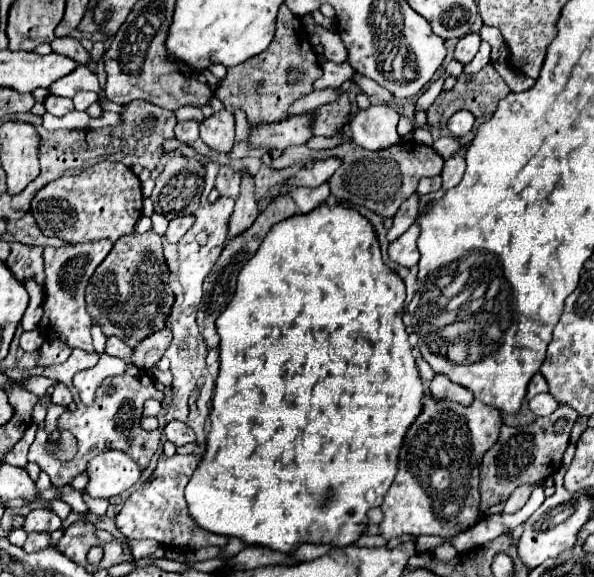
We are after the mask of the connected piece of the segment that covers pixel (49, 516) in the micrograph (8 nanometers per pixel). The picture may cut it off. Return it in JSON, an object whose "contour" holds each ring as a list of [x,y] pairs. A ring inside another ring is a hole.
{"contour":[[[34,509],[28,513],[26,521],[24,521],[24,529],[28,533],[32,531],[56,531],[60,527],[60,517],[54,513],[54,511],[48,511],[48,509]]]}

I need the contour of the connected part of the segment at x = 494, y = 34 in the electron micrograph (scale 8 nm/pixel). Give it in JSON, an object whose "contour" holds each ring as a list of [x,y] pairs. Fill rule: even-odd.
{"contour":[[[482,27],[480,29],[480,37],[482,37],[482,41],[486,41],[486,43],[490,43],[490,47],[492,47],[492,53],[490,53],[490,61],[492,63],[496,63],[498,61],[498,53],[500,53],[500,47],[502,47],[502,43],[504,43],[504,39],[502,39],[502,33],[496,29],[496,27]]]}

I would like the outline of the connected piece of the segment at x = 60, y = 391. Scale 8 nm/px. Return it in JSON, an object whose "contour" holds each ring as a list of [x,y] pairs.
{"contour":[[[56,383],[56,385],[54,385],[54,391],[52,391],[52,403],[66,407],[70,401],[72,401],[70,389],[68,389],[66,385],[62,385],[62,383]]]}

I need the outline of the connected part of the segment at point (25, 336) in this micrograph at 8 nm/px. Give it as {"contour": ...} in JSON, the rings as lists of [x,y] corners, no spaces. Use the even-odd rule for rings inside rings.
{"contour":[[[24,331],[20,335],[20,347],[24,351],[38,351],[40,345],[44,343],[44,335],[40,335],[40,331]]]}

